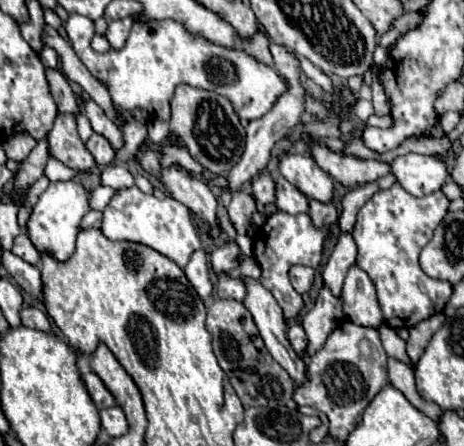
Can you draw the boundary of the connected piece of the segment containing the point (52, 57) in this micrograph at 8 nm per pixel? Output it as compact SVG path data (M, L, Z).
M44 47L44 49L40 51L40 59L42 59L42 63L44 63L48 69L58 69L58 61L60 61L60 57L58 57L58 53L56 53L54 49Z

